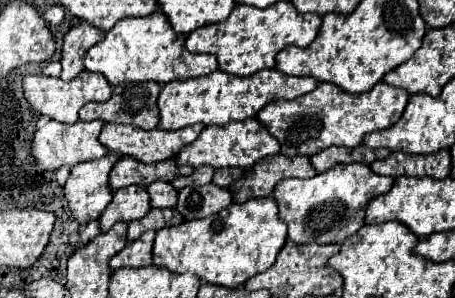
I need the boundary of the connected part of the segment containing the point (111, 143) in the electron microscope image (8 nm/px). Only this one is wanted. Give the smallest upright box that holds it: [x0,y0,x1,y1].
[100,124,202,164]

